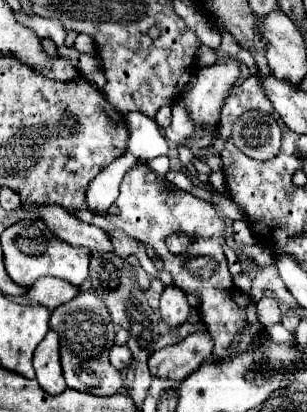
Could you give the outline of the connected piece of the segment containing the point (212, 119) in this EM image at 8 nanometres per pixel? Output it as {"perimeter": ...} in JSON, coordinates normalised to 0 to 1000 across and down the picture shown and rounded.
{"perimeter":[[[759,141],[707,146],[687,160],[655,160],[622,184],[590,238],[609,252],[629,296],[642,301],[642,325],[655,325],[668,306],[700,306],[713,296],[720,257],[779,189],[779,160],[785,150]]]}

